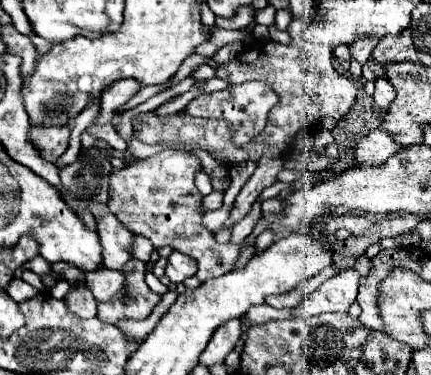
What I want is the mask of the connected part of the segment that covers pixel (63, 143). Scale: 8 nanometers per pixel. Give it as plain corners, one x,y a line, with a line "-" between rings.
61,129
61,131
31,131
29,135
35,141
35,145
39,147
39,151
43,153
43,157
47,157
53,163
57,157
61,157
67,151
71,131
69,129

